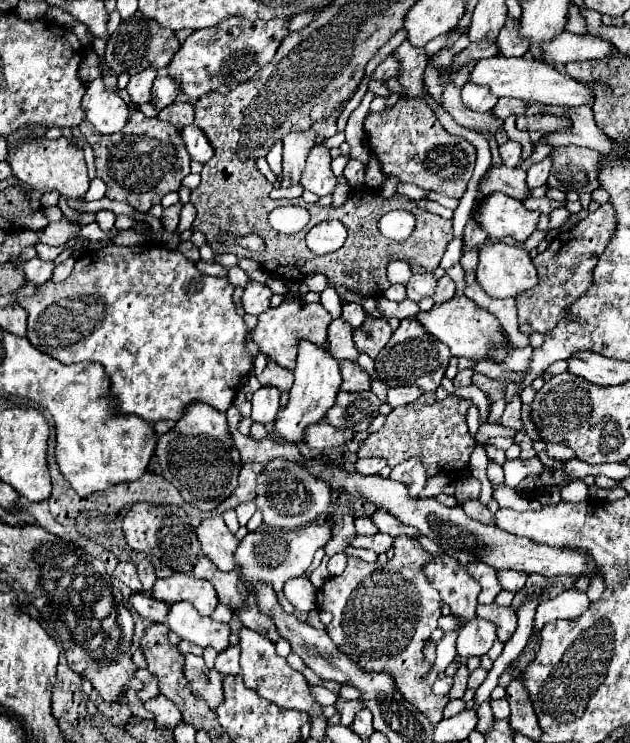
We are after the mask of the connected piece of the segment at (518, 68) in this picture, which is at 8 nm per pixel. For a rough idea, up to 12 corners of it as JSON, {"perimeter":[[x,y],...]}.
{"perimeter":[[529,57],[481,59],[469,83],[495,97],[585,105],[591,87]]}

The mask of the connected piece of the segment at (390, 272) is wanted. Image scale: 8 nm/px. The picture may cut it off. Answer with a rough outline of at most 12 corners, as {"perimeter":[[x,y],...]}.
{"perimeter":[[391,261],[387,277],[391,283],[407,283],[411,265],[407,261]]}

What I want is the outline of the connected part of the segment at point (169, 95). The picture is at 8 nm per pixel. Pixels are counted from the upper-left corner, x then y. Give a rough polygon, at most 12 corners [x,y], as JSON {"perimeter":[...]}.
{"perimeter":[[159,73],[151,103],[161,111],[171,105],[181,89],[169,75]]}

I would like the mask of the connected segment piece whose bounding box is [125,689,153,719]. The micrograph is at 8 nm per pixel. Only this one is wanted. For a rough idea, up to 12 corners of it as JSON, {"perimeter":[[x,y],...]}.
{"perimeter":[[133,689],[125,691],[127,707],[135,717],[153,719]]}

